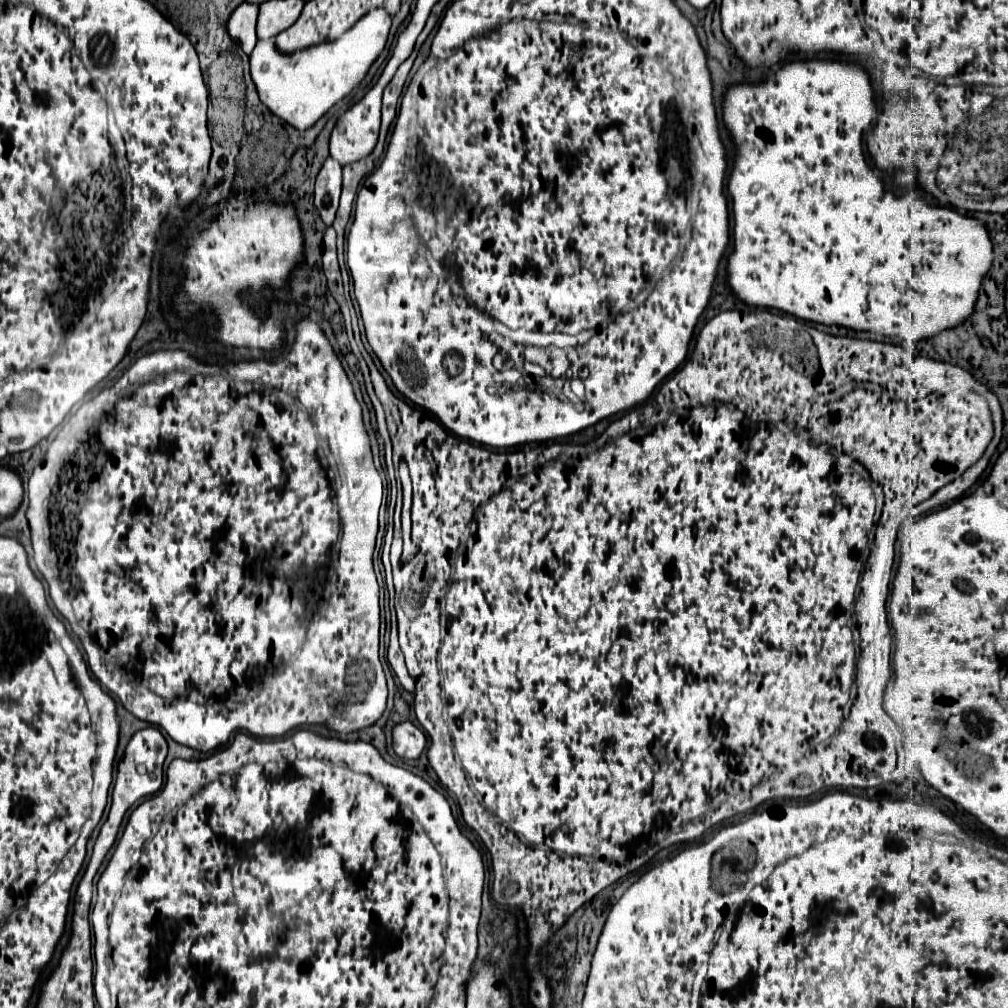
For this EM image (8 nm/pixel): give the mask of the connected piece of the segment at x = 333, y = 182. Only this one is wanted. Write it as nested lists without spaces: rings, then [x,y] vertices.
[[[328,157],[316,177],[316,193],[314,193],[314,203],[326,225],[332,225],[334,221],[340,189],[342,189],[342,165],[336,159]]]

